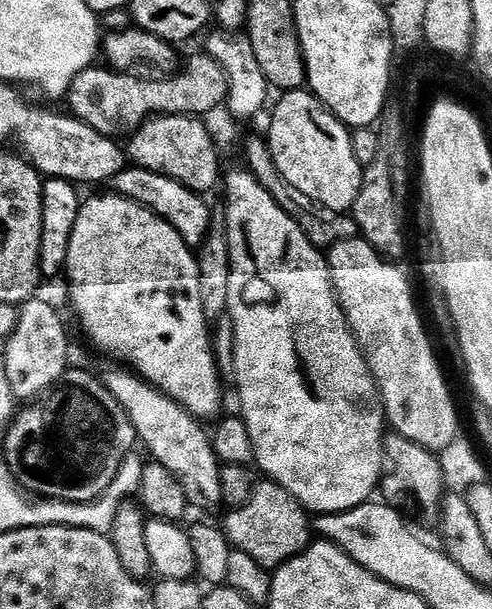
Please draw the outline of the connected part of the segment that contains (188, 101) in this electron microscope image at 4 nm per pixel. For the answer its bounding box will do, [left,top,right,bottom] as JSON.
[68,53,229,137]

